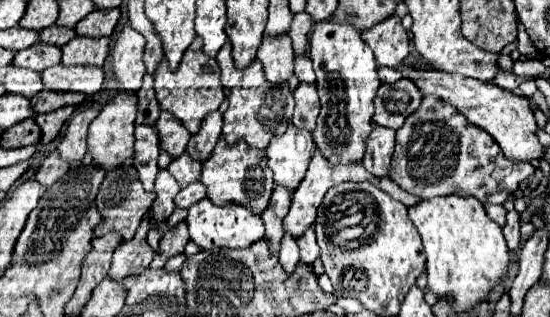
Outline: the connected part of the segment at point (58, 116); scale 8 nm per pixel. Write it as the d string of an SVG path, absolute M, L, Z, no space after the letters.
M61 107L57 111L51 111L51 113L43 113L43 115L37 115L35 121L39 123L41 131L43 131L43 139L41 143L51 143L57 139L57 135L61 133L61 127L63 123L69 119L69 115L75 111L75 107Z

